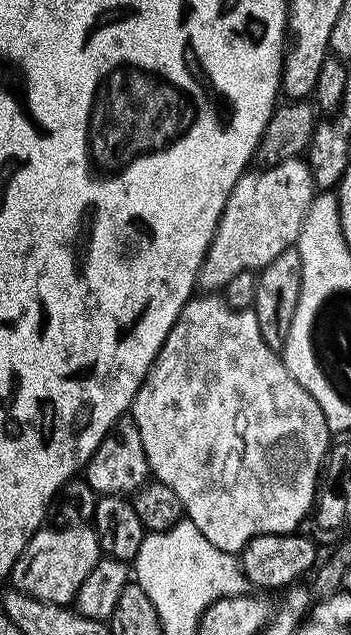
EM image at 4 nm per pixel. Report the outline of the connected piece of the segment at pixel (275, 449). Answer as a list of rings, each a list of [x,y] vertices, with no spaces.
[[[197,295],[197,296],[194,296],[194,297],[193,297],[193,298],[192,298],[192,299],[190,299],[190,301],[188,301],[188,303],[186,303],[186,305],[185,305],[185,306],[184,306],[184,307],[183,307],[183,311],[182,311],[182,312],[181,312],[181,314],[180,314],[180,315],[179,315],[179,319],[175,319],[175,323],[174,323],[174,324],[173,324],[173,326],[172,326],[172,327],[171,327],[171,331],[170,331],[170,332],[169,332],[169,334],[168,334],[168,335],[167,335],[167,339],[166,339],[166,340],[165,340],[165,342],[164,342],[164,343],[163,343],[163,347],[162,347],[162,348],[161,348],[161,350],[160,350],[160,351],[159,351],[159,355],[158,355],[158,356],[157,356],[157,358],[156,358],[156,359],[155,359],[155,363],[154,363],[154,364],[153,364],[153,365],[152,365],[152,367],[151,367],[151,368],[150,368],[150,369],[149,369],[149,374],[147,374],[147,375],[146,375],[146,376],[145,376],[145,382],[143,382],[143,383],[142,383],[142,384],[141,384],[141,386],[140,386],[140,387],[139,387],[139,391],[138,391],[138,392],[137,392],[137,394],[136,394],[136,395],[135,395],[135,399],[134,399],[134,400],[133,400],[133,403],[132,403],[132,406],[131,406],[131,415],[132,415],[132,417],[133,417],[133,418],[134,418],[134,419],[135,419],[135,423],[136,423],[136,424],[137,424],[137,426],[138,426],[138,427],[139,427],[139,436],[140,436],[140,437],[142,437],[142,438],[143,438],[143,451],[147,451],[147,463],[148,463],[148,464],[149,464],[149,471],[150,471],[150,474],[152,474],[152,476],[153,476],[153,477],[154,477],[154,478],[156,478],[156,480],[159,480],[159,481],[162,481],[162,482],[163,482],[163,483],[167,483],[167,487],[171,487],[171,488],[172,488],[172,489],[174,489],[174,491],[175,491],[175,495],[179,495],[179,503],[183,503],[183,507],[184,507],[184,508],[185,508],[185,517],[186,517],[186,518],[187,518],[187,520],[189,520],[189,521],[190,521],[190,522],[191,522],[191,523],[195,523],[195,527],[199,527],[199,531],[203,531],[203,535],[207,535],[207,539],[211,539],[211,543],[215,543],[215,547],[219,547],[219,548],[220,548],[220,549],[222,549],[222,550],[223,550],[223,551],[227,551],[227,552],[228,552],[228,553],[231,553],[231,554],[234,554],[234,555],[237,555],[237,554],[240,554],[240,552],[241,552],[241,550],[242,550],[242,549],[244,549],[244,548],[245,548],[245,544],[247,544],[247,543],[248,543],[248,542],[249,542],[249,540],[250,540],[250,539],[251,539],[251,538],[252,538],[252,537],[258,537],[258,536],[259,536],[259,535],[267,535],[267,534],[268,534],[268,533],[291,533],[291,532],[294,532],[294,530],[296,530],[296,529],[297,529],[297,528],[298,528],[298,526],[297,526],[297,524],[299,524],[299,523],[300,523],[300,521],[301,521],[301,520],[303,520],[303,519],[304,519],[304,517],[305,517],[305,516],[307,516],[307,515],[308,515],[308,513],[309,513],[309,516],[310,516],[310,513],[311,513],[311,510],[312,510],[312,509],[313,509],[313,508],[314,508],[314,505],[315,505],[315,498],[316,498],[316,497],[317,497],[317,496],[318,496],[318,493],[319,493],[319,478],[320,478],[320,477],[321,477],[321,476],[322,476],[322,473],[323,473],[323,466],[324,466],[324,464],[325,464],[325,462],[326,462],[326,460],[327,460],[327,454],[328,454],[328,451],[329,451],[329,447],[330,447],[330,444],[331,444],[331,431],[330,431],[330,429],[329,429],[329,428],[328,428],[328,427],[327,427],[327,419],[326,419],[326,418],[325,418],[325,416],[324,416],[324,415],[323,415],[323,411],[319,411],[319,403],[315,403],[315,399],[311,399],[311,395],[307,395],[307,391],[303,391],[303,387],[299,387],[299,383],[295,383],[295,379],[291,379],[291,375],[290,375],[290,374],[289,374],[289,372],[288,372],[288,371],[287,371],[287,367],[286,367],[286,366],[285,366],[285,363],[284,363],[284,361],[282,361],[282,360],[281,360],[281,358],[280,358],[280,356],[279,356],[279,353],[278,353],[278,350],[275,350],[275,349],[272,349],[272,348],[271,348],[271,347],[267,347],[267,343],[263,343],[263,335],[259,335],[259,319],[255,319],[255,315],[254,315],[254,314],[253,314],[253,310],[252,310],[252,309],[232,309],[232,308],[231,308],[231,306],[229,306],[229,305],[227,305],[227,304],[226,304],[226,303],[225,303],[225,298],[224,298],[224,296],[221,296],[221,295],[201,295],[201,296],[205,296],[205,297],[200,297],[200,295]]]

